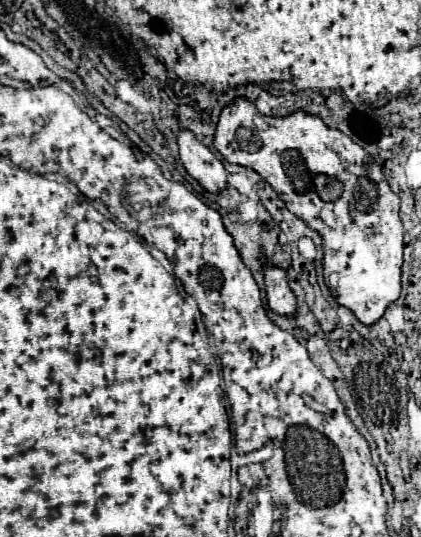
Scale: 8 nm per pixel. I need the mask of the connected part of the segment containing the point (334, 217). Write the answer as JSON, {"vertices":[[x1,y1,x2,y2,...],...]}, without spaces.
{"vertices":[[236,98,220,112,220,120,214,134,214,148,224,156,224,160,256,170,264,180,268,180,268,184,284,200,290,212,294,212,310,228,320,232,320,236,324,238,324,276,328,276,330,272,338,272,340,276,334,294,336,302,350,308,354,316,366,326,382,318,384,310,400,296,404,229,398,216,400,198,390,190,378,164,376,178,374,172,370,176,368,170,374,170,370,168,374,164,368,164,368,152,344,132,328,128,320,116,308,114,304,110,298,110,284,118,264,116,258,113,256,106,246,98]]}

